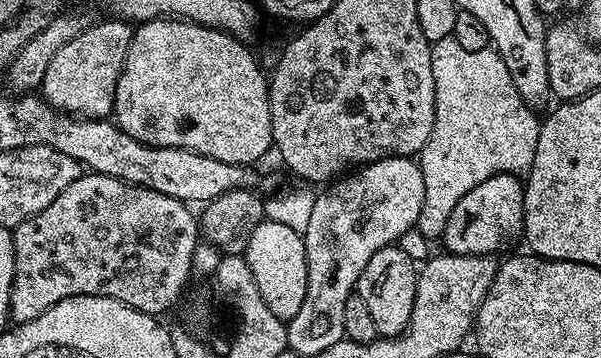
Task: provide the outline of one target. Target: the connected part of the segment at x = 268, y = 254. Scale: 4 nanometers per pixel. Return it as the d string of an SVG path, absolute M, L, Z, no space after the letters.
M266 219L258 223L250 235L244 258L248 269L252 269L252 277L256 277L264 305L268 305L278 319L294 319L312 287L312 263L306 257L305 238L296 229L288 229L288 225L276 225L276 221Z

